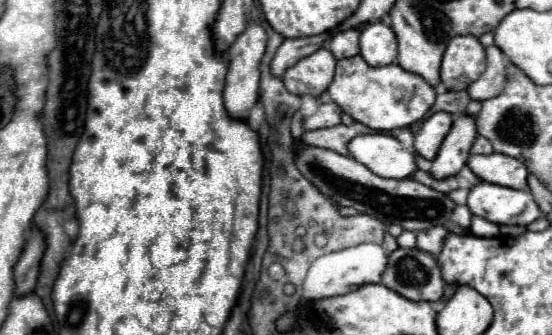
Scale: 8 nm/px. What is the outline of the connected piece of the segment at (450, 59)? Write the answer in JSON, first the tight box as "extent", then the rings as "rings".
{"extent":[440,36,486,90],"rings":[[[454,36],[444,52],[440,78],[448,90],[468,88],[486,68],[486,50],[476,36]]]}

